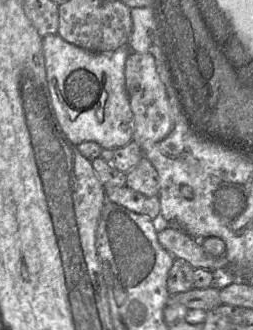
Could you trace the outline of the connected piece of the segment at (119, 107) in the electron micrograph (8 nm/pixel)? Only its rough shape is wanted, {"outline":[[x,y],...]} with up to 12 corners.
{"outline":[[42,38],[65,136],[102,149],[133,140],[128,44],[93,52]]}

